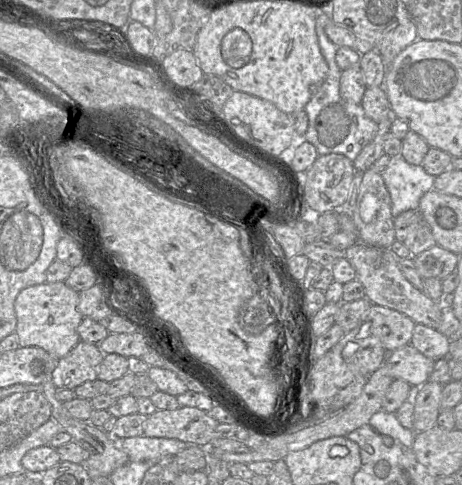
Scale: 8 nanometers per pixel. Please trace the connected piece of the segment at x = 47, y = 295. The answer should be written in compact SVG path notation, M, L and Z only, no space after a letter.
M65 282L43 283L21 290L14 303L19 346L41 347L56 358L66 356L80 341L78 326L84 316L79 310L79 302L79 292Z

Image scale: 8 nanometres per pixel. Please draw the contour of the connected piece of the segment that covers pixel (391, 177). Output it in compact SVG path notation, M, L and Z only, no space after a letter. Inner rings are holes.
M391 156L382 178L391 199L392 216L419 207L421 197L433 188L435 176L428 174L422 165L413 165L402 156Z

